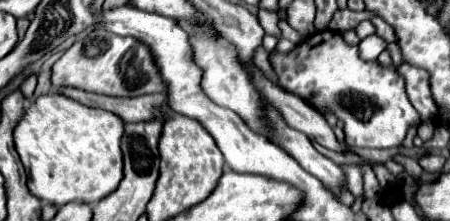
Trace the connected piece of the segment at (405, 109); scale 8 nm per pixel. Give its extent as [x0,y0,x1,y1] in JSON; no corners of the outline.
[271,32,421,148]

